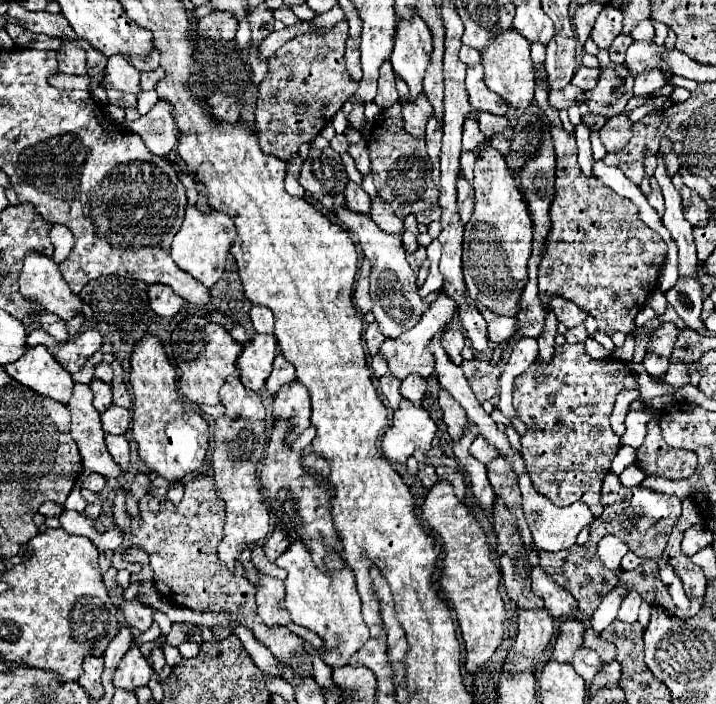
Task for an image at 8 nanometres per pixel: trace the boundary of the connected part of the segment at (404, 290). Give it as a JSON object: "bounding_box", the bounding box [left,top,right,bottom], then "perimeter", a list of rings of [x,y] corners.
{"bounding_box":[337,208,429,338],"perimeter":[[[337,208],[337,218],[339,222],[353,232],[353,238],[361,244],[363,254],[371,260],[371,298],[373,298],[373,316],[379,324],[379,330],[387,338],[397,338],[397,336],[413,328],[420,320],[421,315],[429,304],[419,296],[417,292],[417,282],[415,274],[405,260],[405,248],[399,236],[385,234],[373,220],[365,214],[351,212],[347,208]]]}

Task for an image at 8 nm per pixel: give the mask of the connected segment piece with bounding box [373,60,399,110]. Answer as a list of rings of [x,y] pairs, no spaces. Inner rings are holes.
[[[385,60],[381,66],[381,74],[379,74],[379,88],[377,88],[377,96],[373,100],[381,110],[389,108],[393,104],[399,102],[399,92],[395,88],[395,72],[391,68],[391,62]]]

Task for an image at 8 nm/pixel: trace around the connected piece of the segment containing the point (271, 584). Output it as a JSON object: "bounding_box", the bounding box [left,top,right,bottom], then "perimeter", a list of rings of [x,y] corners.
{"bounding_box":[257,572,289,626],"perimeter":[[[257,572],[257,612],[261,616],[261,620],[267,626],[285,626],[289,622],[289,614],[279,606],[283,594],[285,594],[285,586],[283,580],[277,578],[269,578],[261,572]]]}

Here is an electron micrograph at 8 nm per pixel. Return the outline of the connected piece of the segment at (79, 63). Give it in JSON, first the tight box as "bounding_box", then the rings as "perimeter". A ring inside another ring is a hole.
{"bounding_box":[57,42,87,74],"perimeter":[[[67,42],[63,48],[57,50],[57,62],[63,74],[87,74],[85,50],[79,48],[75,42]]]}

